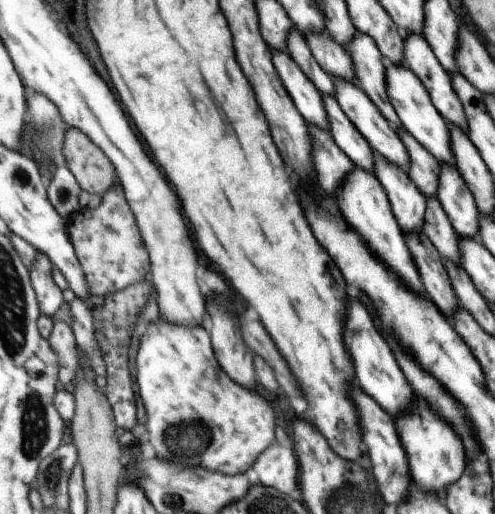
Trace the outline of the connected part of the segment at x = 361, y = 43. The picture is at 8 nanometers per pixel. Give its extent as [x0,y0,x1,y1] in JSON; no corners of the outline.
[345,31,402,130]

